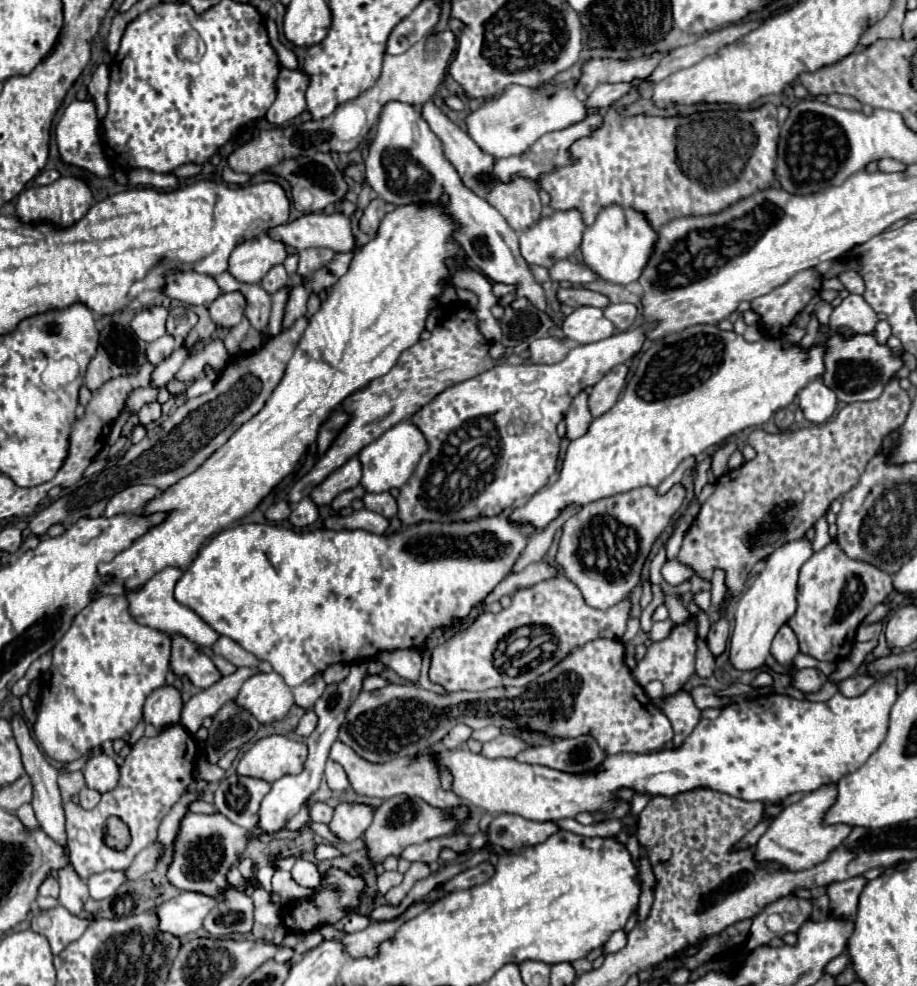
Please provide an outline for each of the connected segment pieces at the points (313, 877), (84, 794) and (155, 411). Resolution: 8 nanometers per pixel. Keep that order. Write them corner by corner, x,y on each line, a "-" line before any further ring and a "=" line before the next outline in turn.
299,859
295,863
291,875
303,887
319,887
321,879
323,879
321,873
319,873
319,869
317,869
317,865
311,863
311,861
305,861
305,859
=
83,787
81,793
79,793
79,805
83,809
93,809
99,803
99,799
101,799
101,793
99,791
93,791
89,787
=
147,403
145,407
141,407
139,411
139,421
141,425
149,425
153,421
157,421
161,417
161,405
159,403

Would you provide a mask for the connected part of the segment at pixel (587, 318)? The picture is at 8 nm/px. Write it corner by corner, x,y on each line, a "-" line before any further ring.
579,307
569,317
565,317
563,333
567,339
577,343
595,343
607,339
615,333
613,323
597,307

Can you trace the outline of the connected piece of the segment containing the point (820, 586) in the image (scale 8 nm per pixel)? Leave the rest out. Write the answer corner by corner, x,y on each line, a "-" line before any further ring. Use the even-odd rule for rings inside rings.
833,539
827,547
823,547
821,551
813,553
809,557
809,561
801,567
799,571
799,609
797,613
789,619
789,627
793,629
793,633
799,639
799,651
805,655
811,655
819,661
841,661
843,657
849,655
853,643
855,643
855,629
859,627
859,623
863,621
863,617
877,605
883,603
889,593
893,591
891,585
891,575
869,565
869,563
861,563
857,559
849,559
841,547
837,547
837,541

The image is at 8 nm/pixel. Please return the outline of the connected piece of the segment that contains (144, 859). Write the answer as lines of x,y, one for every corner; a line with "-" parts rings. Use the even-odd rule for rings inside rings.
149,845
149,847
145,847
145,849
133,859
133,863
125,869
125,877
127,877
129,881
135,881
135,879
139,879
141,875
153,871
155,865
159,863
159,859
157,859
159,853
161,853
161,847
159,847
159,845

